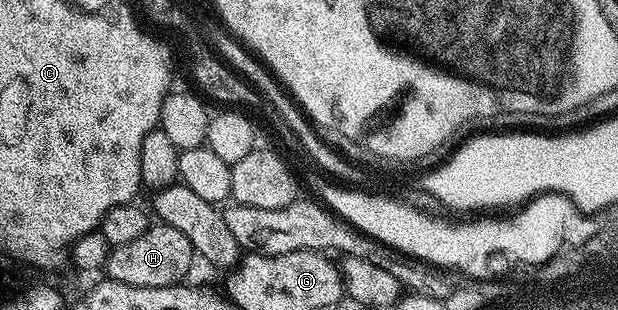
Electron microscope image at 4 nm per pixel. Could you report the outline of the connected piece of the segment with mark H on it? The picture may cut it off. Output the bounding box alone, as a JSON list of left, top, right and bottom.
[104,223,195,288]

